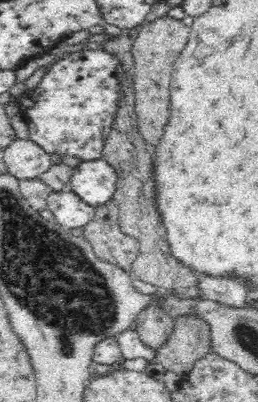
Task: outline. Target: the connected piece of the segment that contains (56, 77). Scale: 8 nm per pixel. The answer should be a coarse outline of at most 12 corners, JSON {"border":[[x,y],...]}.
{"border":[[103,49],[48,64],[22,102],[49,153],[102,158],[120,64]]}

